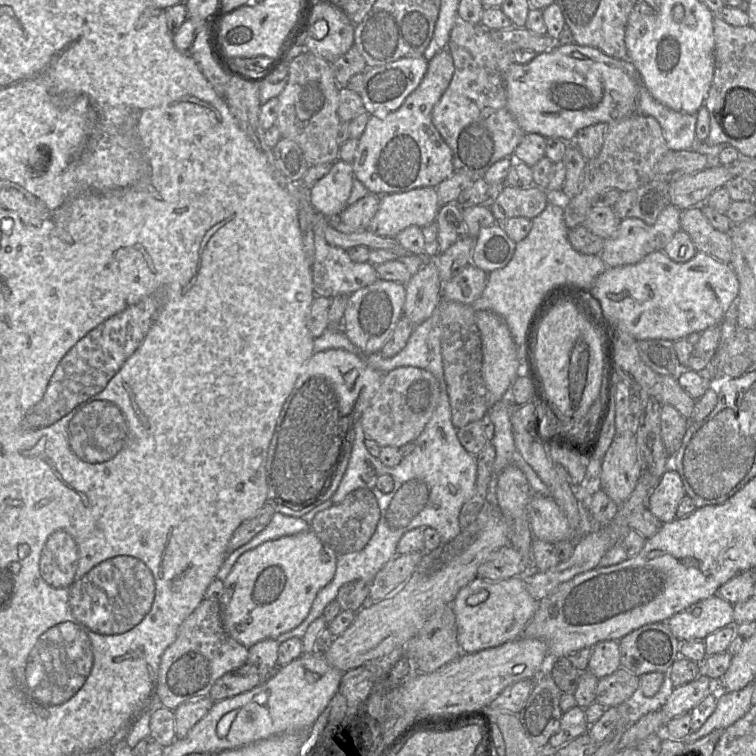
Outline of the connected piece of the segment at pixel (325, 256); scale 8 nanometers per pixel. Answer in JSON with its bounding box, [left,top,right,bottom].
[312,234,379,296]

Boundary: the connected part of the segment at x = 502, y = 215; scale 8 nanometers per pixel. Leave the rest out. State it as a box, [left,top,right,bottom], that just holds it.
[490,185,550,222]

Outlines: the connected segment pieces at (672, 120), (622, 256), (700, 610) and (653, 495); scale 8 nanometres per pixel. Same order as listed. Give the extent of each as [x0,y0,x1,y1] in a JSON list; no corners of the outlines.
[[637,85,697,151],[599,205,682,268],[667,594,735,641],[647,466,685,523]]

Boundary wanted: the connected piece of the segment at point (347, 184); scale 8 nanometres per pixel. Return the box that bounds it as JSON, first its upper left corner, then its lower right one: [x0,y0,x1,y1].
[309,160,353,218]

